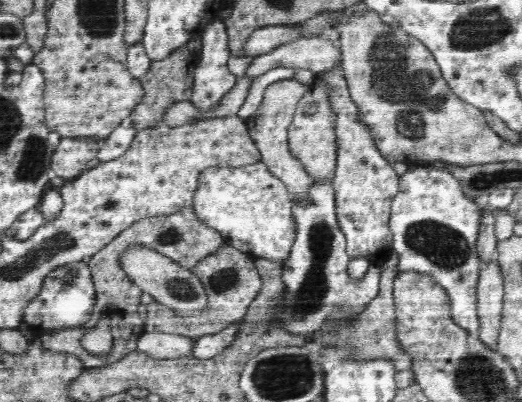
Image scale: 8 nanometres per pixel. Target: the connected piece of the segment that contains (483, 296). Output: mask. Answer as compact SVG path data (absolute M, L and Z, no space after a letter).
M496 260L483 264L477 283L477 313L481 329L477 337L487 347L497 349L497 337L501 327L504 297L503 273Z

